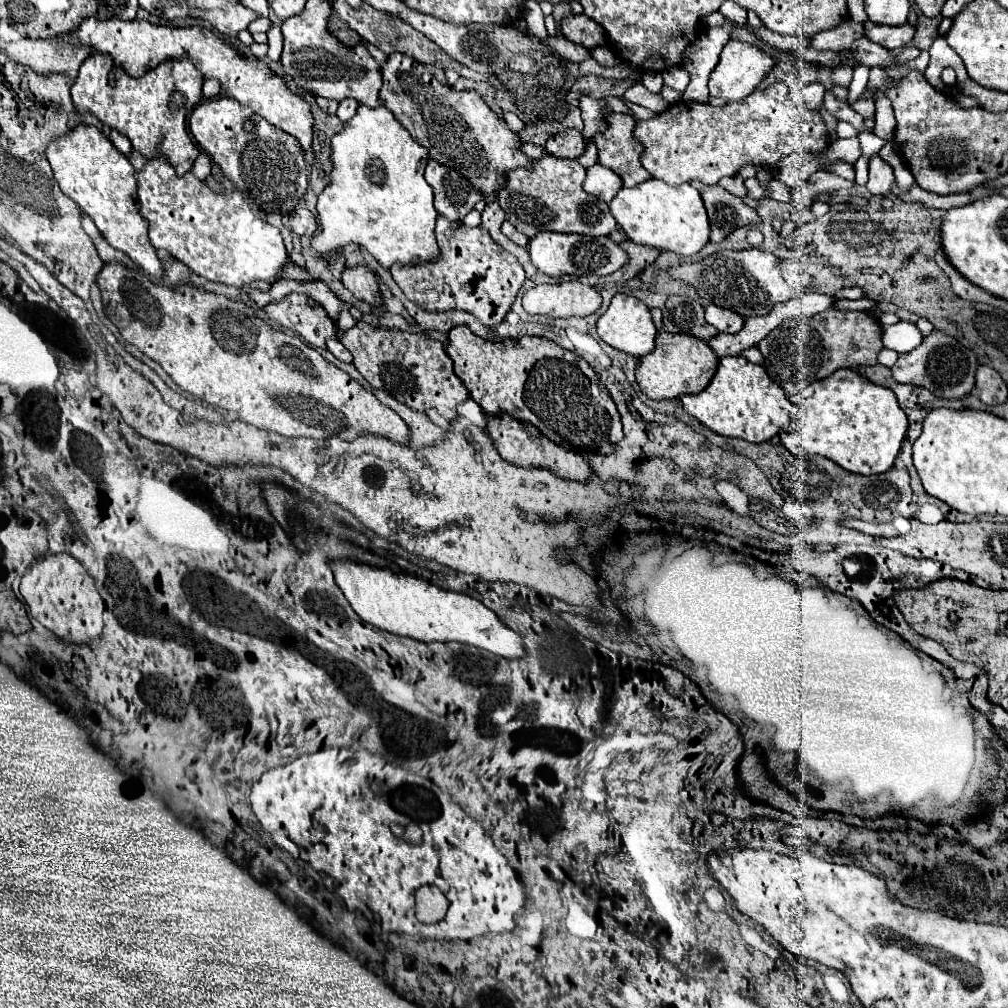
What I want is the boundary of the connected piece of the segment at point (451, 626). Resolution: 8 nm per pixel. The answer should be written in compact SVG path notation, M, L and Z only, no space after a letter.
M331 559L329 569L335 583L341 587L353 611L369 625L375 625L393 635L411 637L417 641L457 641L489 649L505 659L519 659L525 655L521 637L505 627L499 617L487 609L481 601L457 593L445 591L433 583L427 583L409 573L393 573L389 569L371 567L353 559Z

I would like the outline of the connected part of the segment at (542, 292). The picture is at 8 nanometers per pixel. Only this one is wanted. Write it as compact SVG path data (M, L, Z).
M579 281L537 285L523 295L523 309L547 317L587 317L601 307L601 295Z

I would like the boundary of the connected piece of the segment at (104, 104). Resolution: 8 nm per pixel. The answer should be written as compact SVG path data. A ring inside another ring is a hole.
M93 53L83 61L71 87L71 97L77 111L93 113L99 121L129 137L135 151L147 159L163 153L169 157L177 175L185 175L201 153L189 137L185 121L203 97L203 81L205 79L191 61L165 61L147 71L143 77L133 79L123 73L123 69L115 67L109 55ZM109 71L115 71L115 85L109 85Z

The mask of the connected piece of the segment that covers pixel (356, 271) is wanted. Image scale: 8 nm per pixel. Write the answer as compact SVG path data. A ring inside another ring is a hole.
M355 265L355 267L345 267L341 273L341 283L353 293L355 299L365 301L369 305L377 305L381 303L381 295L379 295L379 287L377 287L377 279L375 275L363 267L363 265Z

